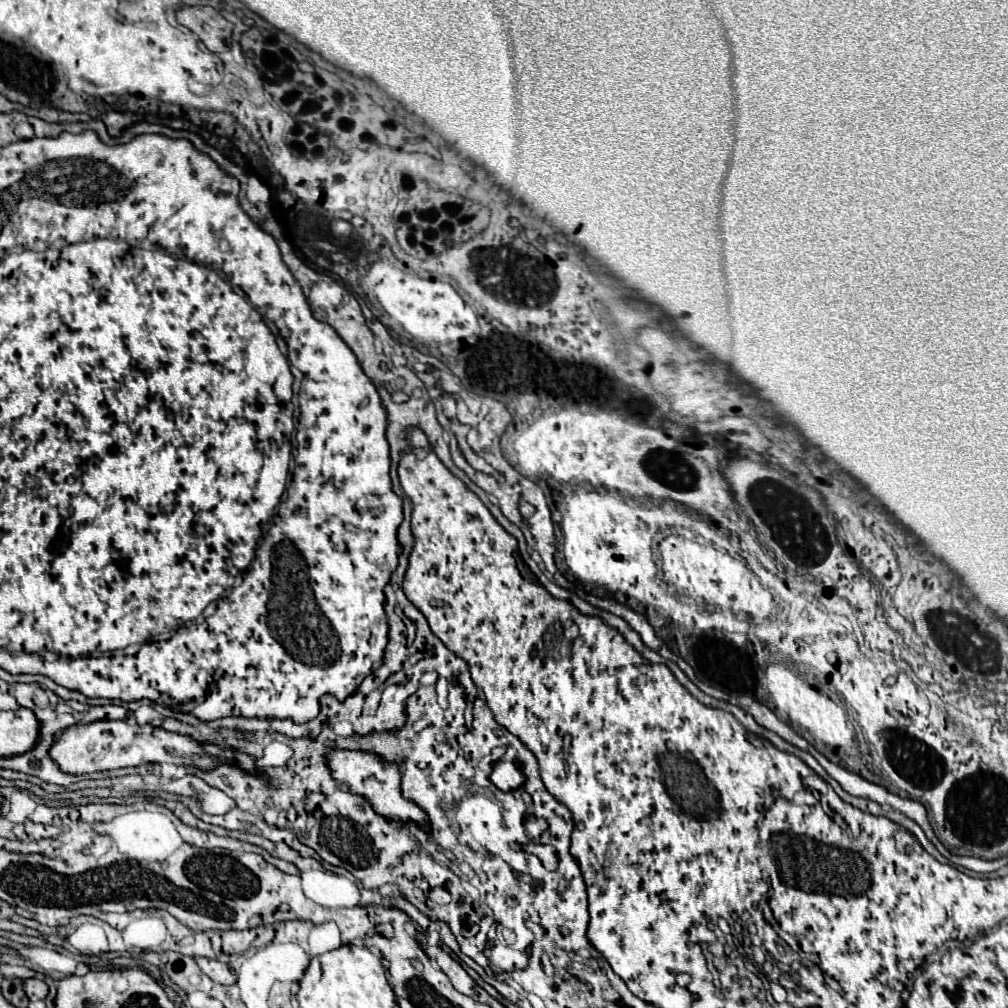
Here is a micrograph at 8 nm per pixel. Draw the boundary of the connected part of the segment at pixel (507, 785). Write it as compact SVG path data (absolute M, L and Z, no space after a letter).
M516 760L494 762L488 778L502 792L512 792L512 790L518 790L524 786L524 772L522 772L520 764L516 764Z

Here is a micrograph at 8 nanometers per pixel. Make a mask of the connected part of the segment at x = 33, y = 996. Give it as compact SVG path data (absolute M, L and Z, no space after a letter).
M26 980L24 984L30 1000L44 1000L48 996L48 986L42 980Z

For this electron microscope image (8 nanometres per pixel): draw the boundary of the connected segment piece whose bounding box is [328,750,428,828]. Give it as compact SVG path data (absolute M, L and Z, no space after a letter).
M334 750L328 756L328 766L332 770L332 776L338 782L348 782L350 790L354 794L364 796L378 814L388 816L388 818L398 818L398 820L404 820L404 822L414 820L414 822L420 822L424 828L428 828L428 818L426 818L424 810L420 810L414 802L410 802L402 796L402 792L400 792L400 772L398 772L396 764L390 764L386 768L384 762L380 760L380 756L376 756L376 754Z

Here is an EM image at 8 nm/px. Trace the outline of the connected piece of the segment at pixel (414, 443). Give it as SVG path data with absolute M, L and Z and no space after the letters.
M412 428L412 430L408 430L408 438L410 438L410 446L412 448L428 448L430 450L430 446L428 446L428 440L426 440L426 436L420 432L420 430L416 430L416 428Z

